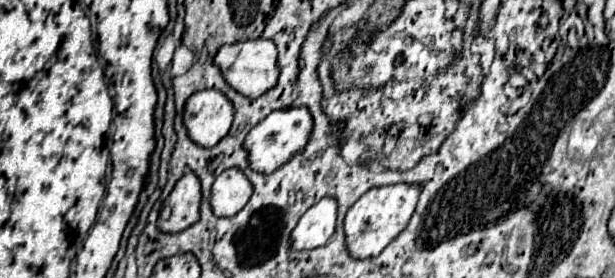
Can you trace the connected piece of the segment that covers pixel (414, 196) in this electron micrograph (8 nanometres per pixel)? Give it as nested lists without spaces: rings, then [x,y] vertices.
[[[387,185],[387,187],[377,187],[369,189],[345,215],[345,243],[349,255],[355,259],[367,259],[379,255],[409,223],[417,199],[419,199],[419,185]]]

